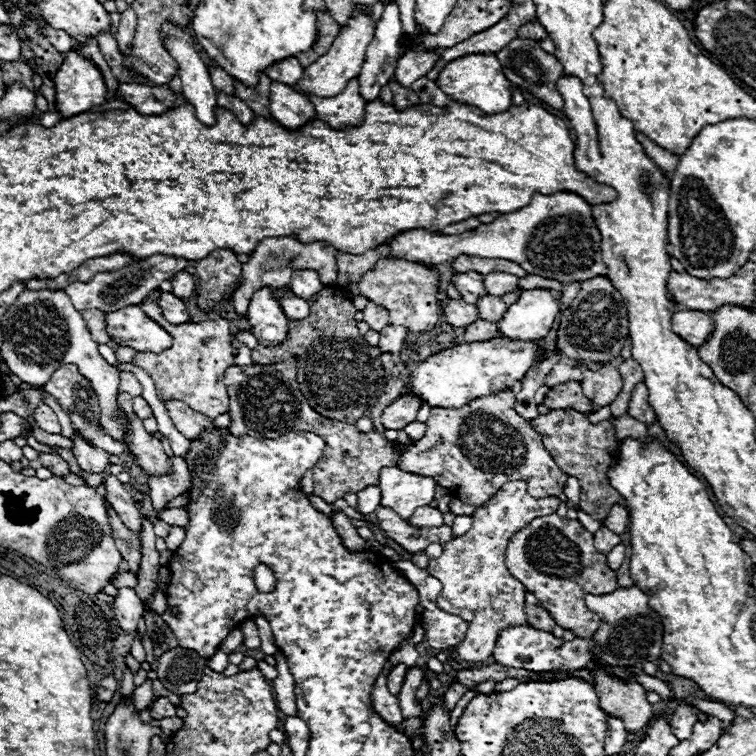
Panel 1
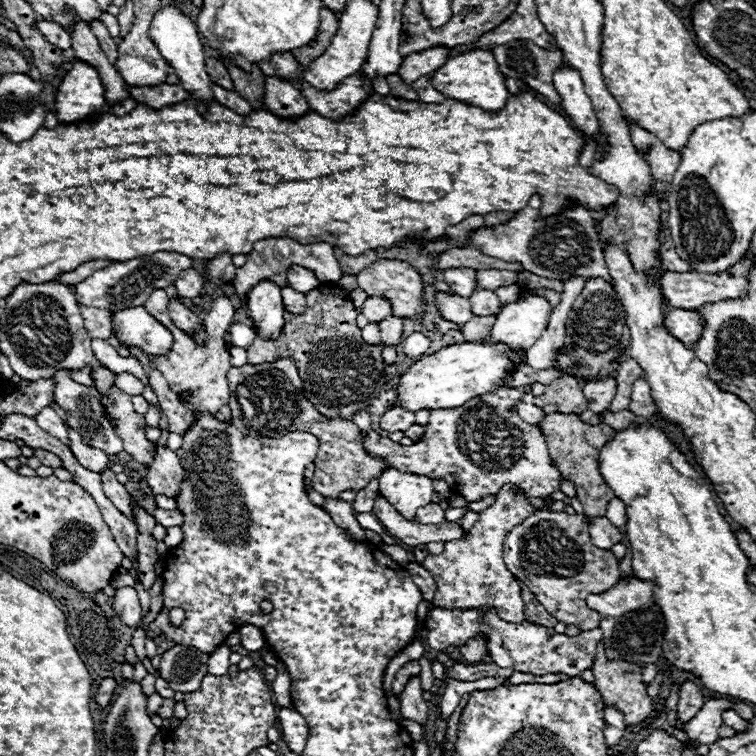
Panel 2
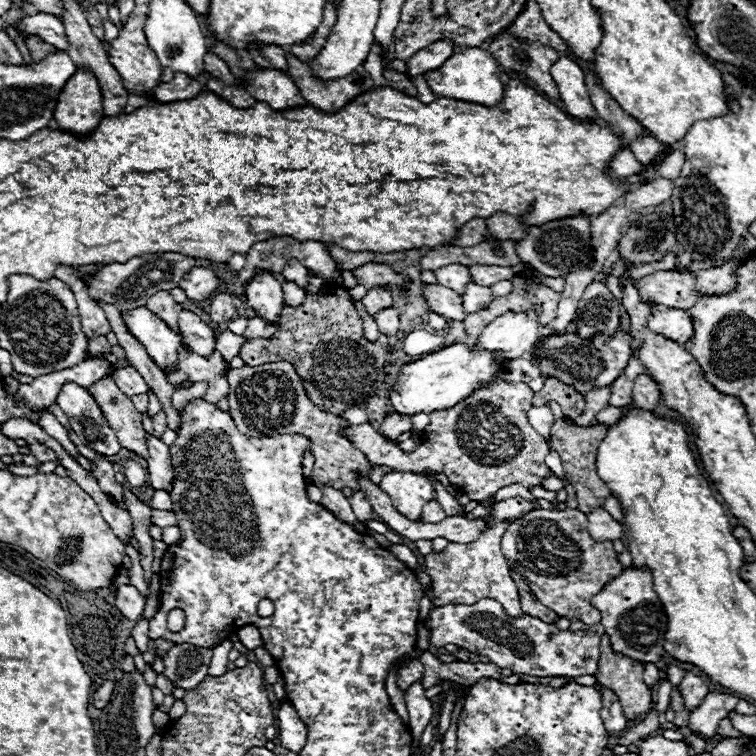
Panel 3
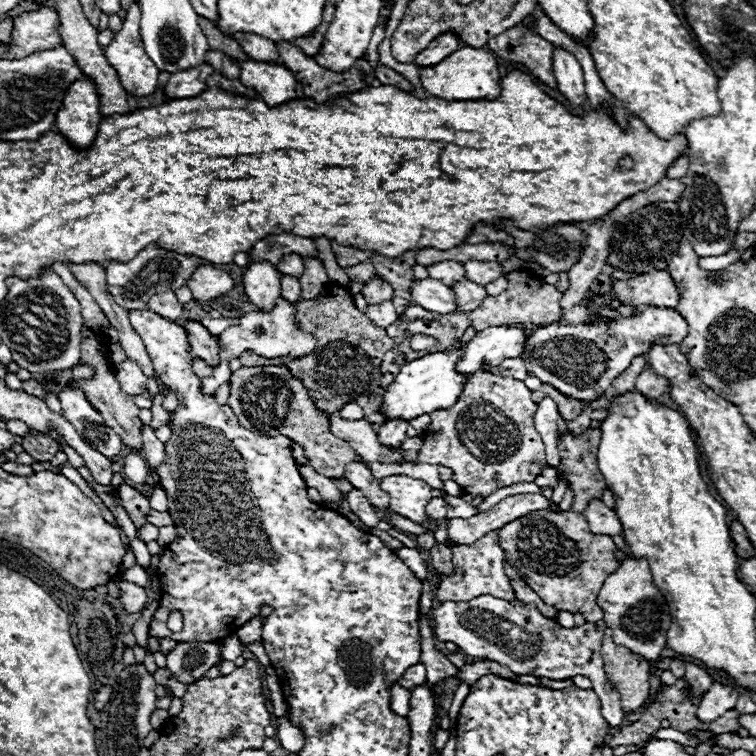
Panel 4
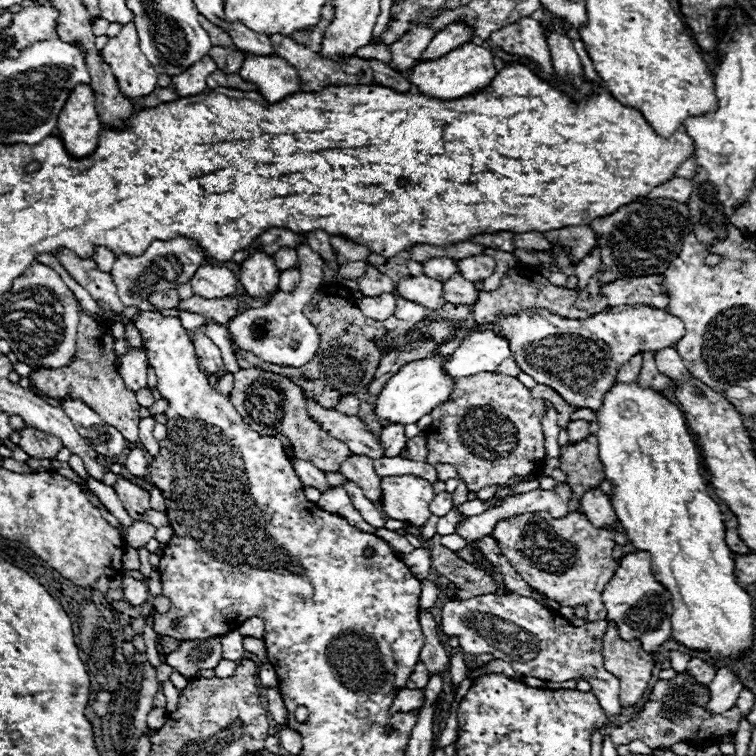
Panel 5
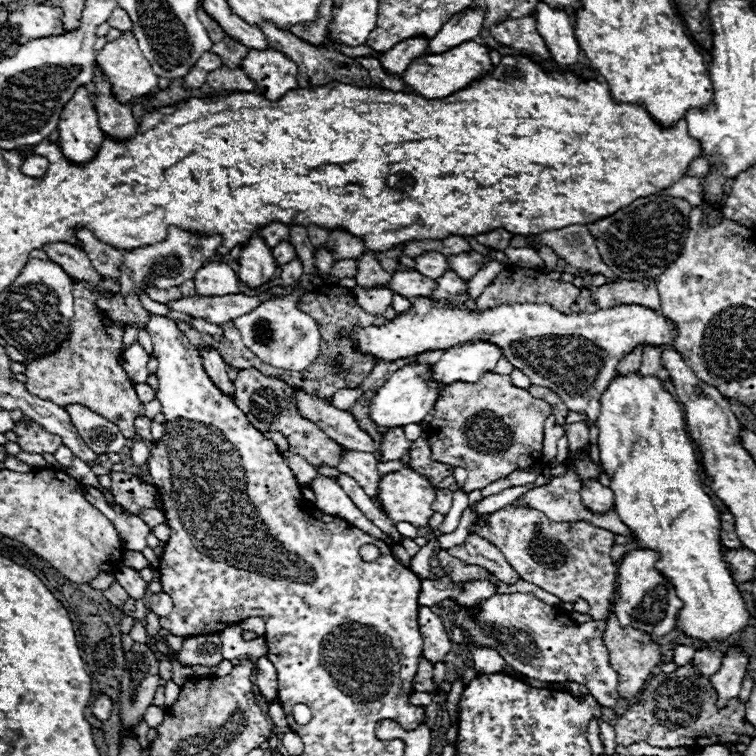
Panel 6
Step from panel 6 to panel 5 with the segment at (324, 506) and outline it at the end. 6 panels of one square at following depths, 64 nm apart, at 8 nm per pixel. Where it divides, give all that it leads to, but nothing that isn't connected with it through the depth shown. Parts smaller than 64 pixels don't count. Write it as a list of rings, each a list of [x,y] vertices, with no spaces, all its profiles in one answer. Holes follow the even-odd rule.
[[[330,486],[326,492],[322,492],[316,506],[330,512],[330,514],[342,516],[348,524],[356,526],[362,532],[376,534],[376,528],[360,518],[360,512],[352,506],[352,502],[350,502],[350,498],[348,498],[348,494],[346,494],[346,490],[342,486]]]

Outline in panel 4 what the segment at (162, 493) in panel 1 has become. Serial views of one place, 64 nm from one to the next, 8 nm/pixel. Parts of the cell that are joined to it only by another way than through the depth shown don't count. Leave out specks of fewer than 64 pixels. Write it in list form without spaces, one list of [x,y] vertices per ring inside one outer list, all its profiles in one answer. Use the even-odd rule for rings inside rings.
[[[142,426],[142,456],[150,464],[150,468],[158,468],[164,460],[164,444],[154,436],[154,430],[150,426]]]

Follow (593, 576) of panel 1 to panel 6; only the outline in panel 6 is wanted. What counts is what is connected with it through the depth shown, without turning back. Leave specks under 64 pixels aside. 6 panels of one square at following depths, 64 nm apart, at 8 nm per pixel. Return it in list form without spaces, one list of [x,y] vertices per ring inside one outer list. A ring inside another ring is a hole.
[[[504,506],[488,514],[486,522],[474,526],[474,532],[492,542],[518,572],[520,578],[554,594],[562,602],[584,598],[590,604],[594,620],[606,620],[610,598],[616,584],[616,564],[610,558],[614,534],[586,522],[554,522],[544,512],[528,506]]]

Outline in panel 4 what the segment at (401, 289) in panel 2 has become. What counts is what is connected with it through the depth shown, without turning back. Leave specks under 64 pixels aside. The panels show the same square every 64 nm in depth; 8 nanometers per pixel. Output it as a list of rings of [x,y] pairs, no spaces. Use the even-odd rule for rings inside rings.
[[[364,262],[364,264],[356,264],[352,268],[346,268],[346,274],[352,282],[360,282],[360,284],[366,284],[372,276],[376,276],[376,270],[370,262]]]

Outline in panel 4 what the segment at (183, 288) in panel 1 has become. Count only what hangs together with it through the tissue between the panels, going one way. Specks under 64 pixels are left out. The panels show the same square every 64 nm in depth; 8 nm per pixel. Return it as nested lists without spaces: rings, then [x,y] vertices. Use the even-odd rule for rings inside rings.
[[[200,266],[190,276],[186,286],[192,290],[194,300],[214,300],[228,294],[234,288],[234,280],[224,270],[212,266]]]

